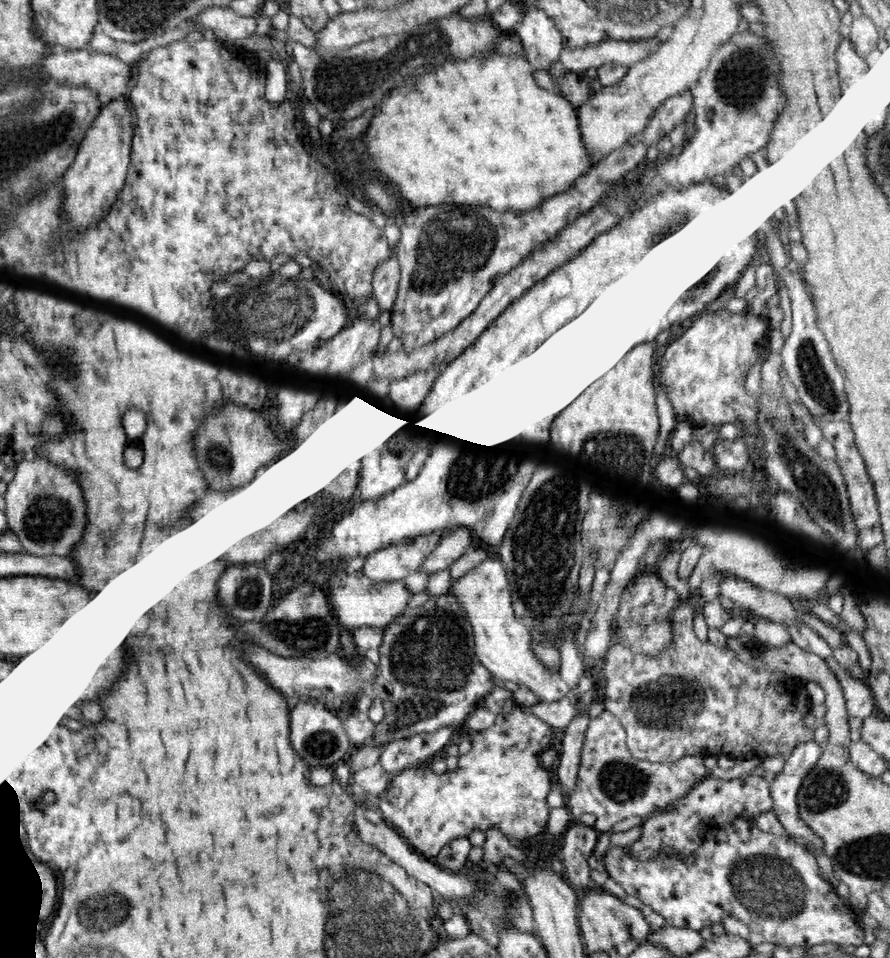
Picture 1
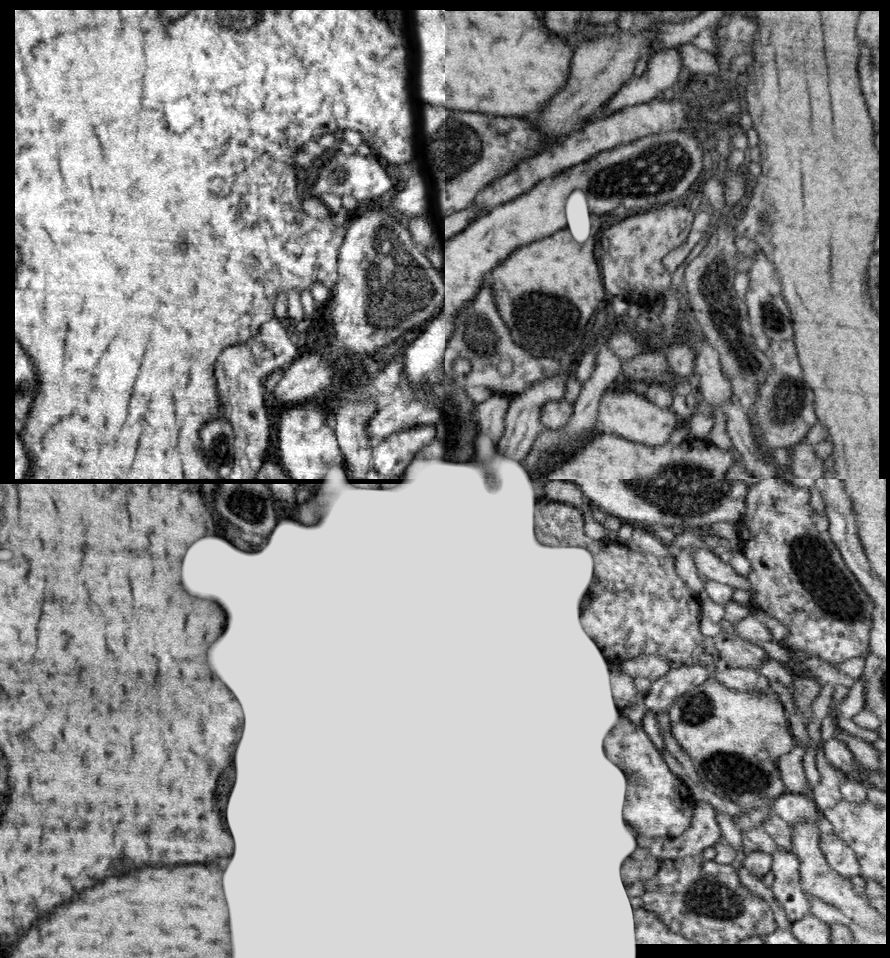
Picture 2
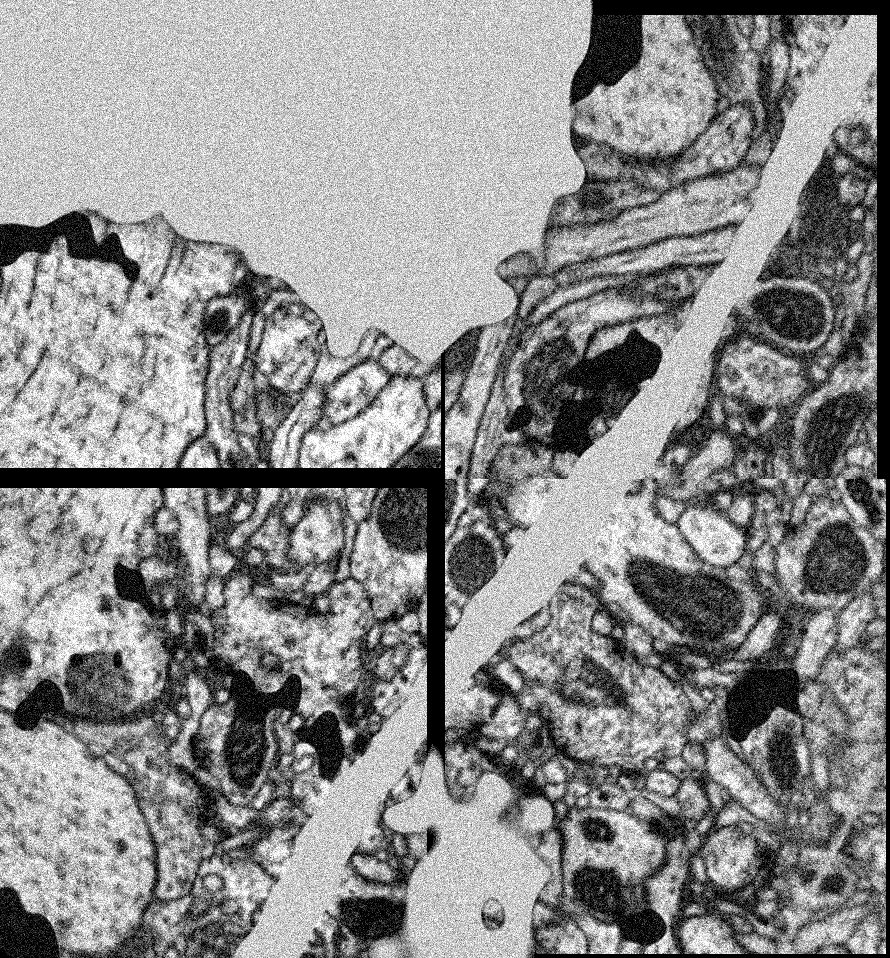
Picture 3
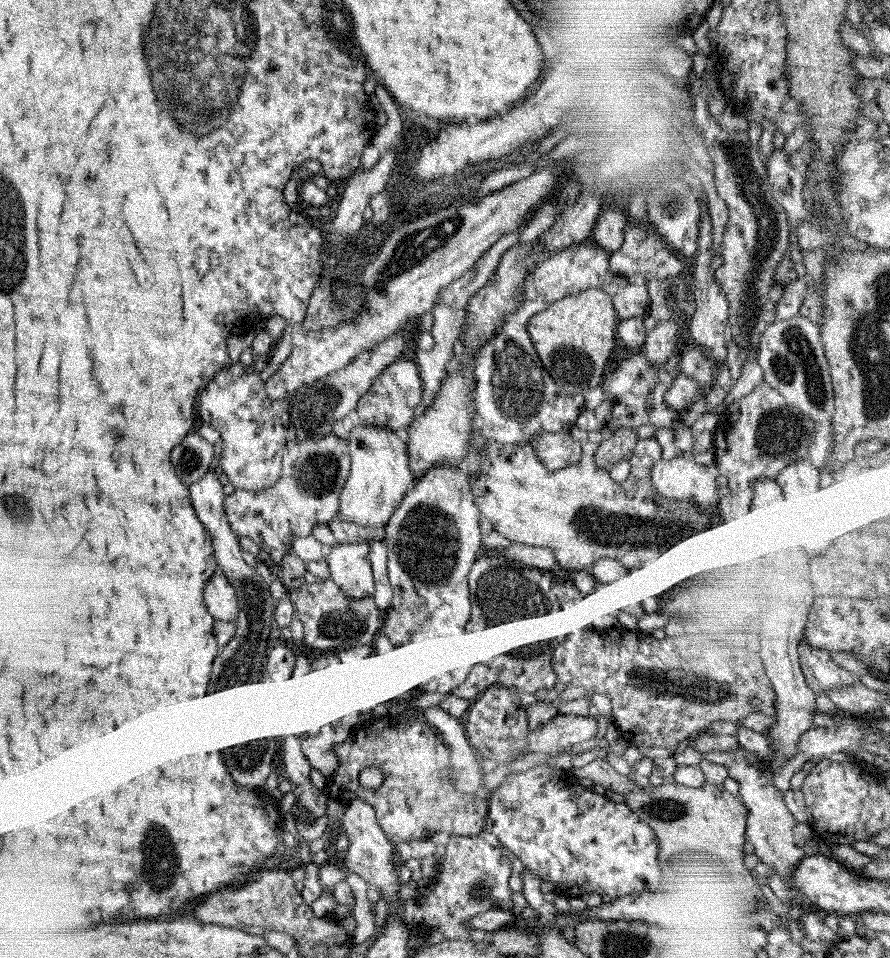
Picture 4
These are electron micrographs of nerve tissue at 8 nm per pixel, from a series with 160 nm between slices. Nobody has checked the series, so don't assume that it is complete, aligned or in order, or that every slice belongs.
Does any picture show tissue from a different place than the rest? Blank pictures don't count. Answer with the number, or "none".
none

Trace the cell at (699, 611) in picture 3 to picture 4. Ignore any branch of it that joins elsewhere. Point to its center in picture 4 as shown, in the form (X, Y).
(584, 516)

